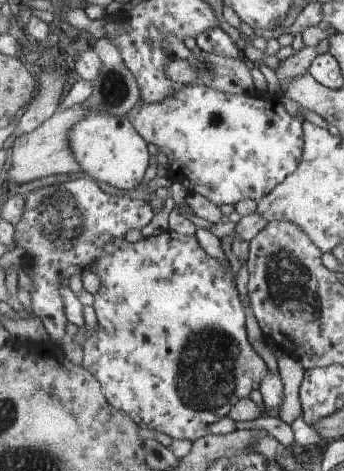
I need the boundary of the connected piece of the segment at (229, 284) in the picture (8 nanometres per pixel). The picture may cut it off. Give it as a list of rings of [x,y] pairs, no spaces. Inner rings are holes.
[[[168,229],[158,234],[158,236],[142,238],[134,244],[124,239],[113,241],[105,247],[104,255],[96,265],[93,265],[93,268],[102,280],[101,290],[94,295],[95,303],[93,305],[98,318],[98,334],[102,334],[102,332],[108,334],[108,312],[110,312],[110,340],[108,340],[108,336],[92,335],[92,331],[86,331],[84,327],[75,327],[76,331],[81,330],[87,338],[81,346],[84,357],[82,364],[103,385],[108,401],[114,404],[118,410],[126,412],[142,429],[158,431],[172,439],[187,439],[193,444],[195,441],[210,435],[212,424],[228,417],[233,406],[236,406],[240,400],[248,398],[250,392],[258,388],[262,380],[270,374],[266,362],[256,354],[256,350],[248,342],[246,312],[242,308],[236,282],[232,280],[234,276],[232,276],[229,264],[222,265],[213,257],[210,257],[208,252],[200,245],[196,235],[182,235]]]

